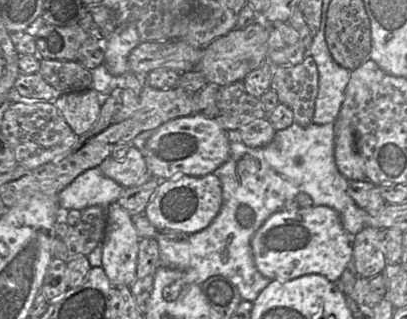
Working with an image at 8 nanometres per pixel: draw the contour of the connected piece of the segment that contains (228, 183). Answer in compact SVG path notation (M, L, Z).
M322 17L319 31L309 48L319 76L313 123L303 127L294 122L284 130L277 130L273 140L260 148L246 146L238 130L227 131L229 158L214 172L222 185L221 209L208 227L184 239L157 237L160 266L187 271L199 285L212 276L223 276L236 285L243 300L254 302L272 280L257 270L251 240L273 213L284 208L287 200L300 192L307 193L313 205L328 206L337 211L350 235L358 234L368 225L369 214L349 196L348 179L340 173L335 162L334 122L339 117L352 70L340 66L331 56L325 38L326 22Z

